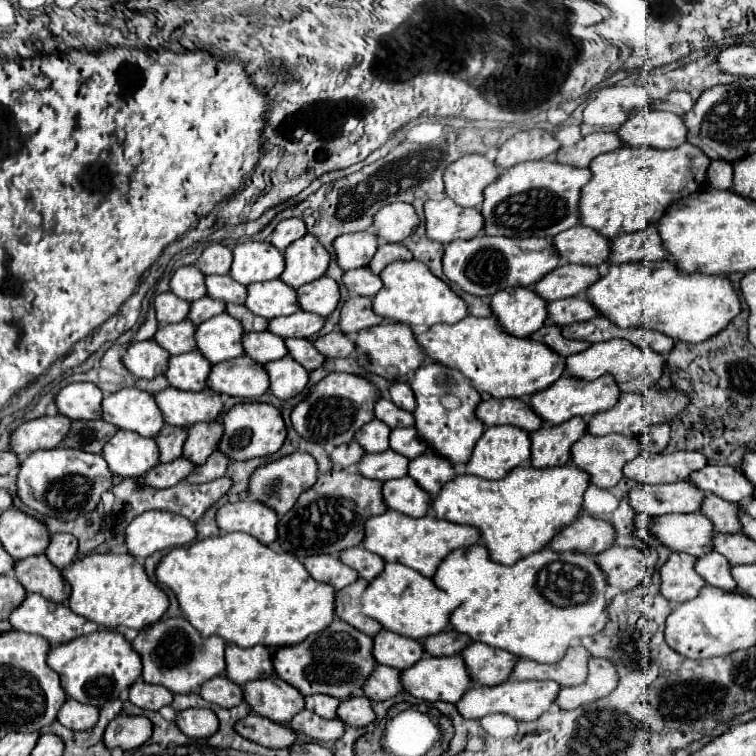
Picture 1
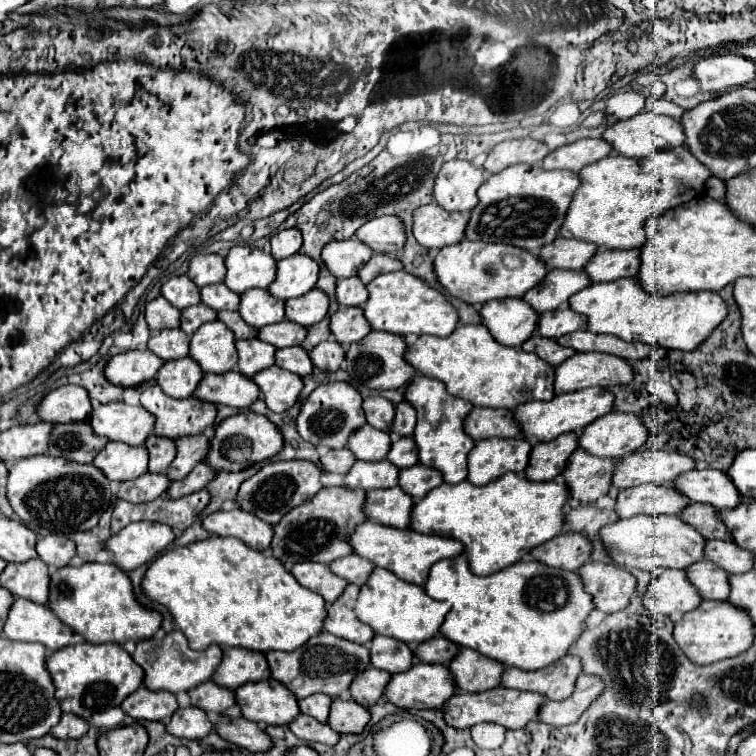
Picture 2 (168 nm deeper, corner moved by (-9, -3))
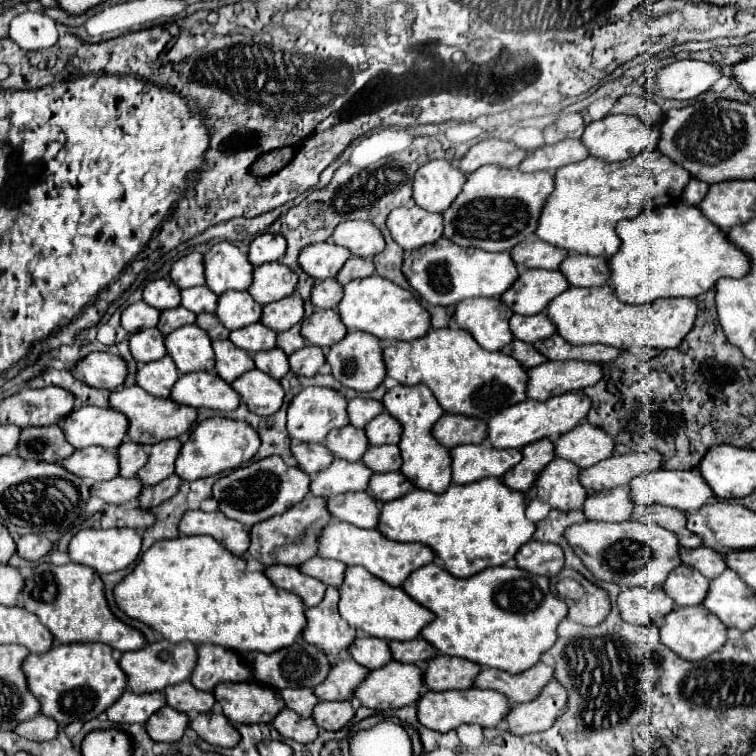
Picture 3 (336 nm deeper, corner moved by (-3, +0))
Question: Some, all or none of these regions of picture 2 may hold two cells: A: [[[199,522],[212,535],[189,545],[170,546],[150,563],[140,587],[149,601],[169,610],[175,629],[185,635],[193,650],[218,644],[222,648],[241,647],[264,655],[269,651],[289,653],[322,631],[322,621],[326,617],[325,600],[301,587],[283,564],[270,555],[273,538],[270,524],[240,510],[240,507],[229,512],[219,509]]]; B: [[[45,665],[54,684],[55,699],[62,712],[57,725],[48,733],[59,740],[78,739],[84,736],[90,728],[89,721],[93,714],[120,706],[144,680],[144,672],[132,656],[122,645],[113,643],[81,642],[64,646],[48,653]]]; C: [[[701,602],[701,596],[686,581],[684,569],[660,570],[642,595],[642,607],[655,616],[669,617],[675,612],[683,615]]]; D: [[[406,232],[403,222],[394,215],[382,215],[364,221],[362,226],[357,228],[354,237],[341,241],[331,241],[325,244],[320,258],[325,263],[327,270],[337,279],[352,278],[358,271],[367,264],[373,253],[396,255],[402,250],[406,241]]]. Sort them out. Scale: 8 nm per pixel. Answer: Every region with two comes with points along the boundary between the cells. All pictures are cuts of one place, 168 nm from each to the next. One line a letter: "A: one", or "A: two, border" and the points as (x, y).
A: two, border (212, 535), (229, 536), (239, 539), (253, 550), (268, 552)
B: two, border (62, 713), (74, 714), (88, 722)
C: one
D: two, border (353, 237), (360, 240), (374, 252)

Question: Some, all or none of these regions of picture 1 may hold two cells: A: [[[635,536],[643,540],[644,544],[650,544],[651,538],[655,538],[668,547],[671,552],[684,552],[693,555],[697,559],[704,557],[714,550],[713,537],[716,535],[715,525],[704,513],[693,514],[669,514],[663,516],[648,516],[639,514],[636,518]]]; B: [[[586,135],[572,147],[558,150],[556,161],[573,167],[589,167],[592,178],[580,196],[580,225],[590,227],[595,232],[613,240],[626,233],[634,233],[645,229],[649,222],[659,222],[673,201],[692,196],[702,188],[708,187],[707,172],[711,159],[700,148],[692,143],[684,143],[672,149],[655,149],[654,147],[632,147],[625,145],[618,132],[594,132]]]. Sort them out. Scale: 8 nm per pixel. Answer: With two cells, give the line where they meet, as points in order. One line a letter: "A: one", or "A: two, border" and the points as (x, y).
A: one
B: two, border (624, 145), (599, 154), (589, 166)

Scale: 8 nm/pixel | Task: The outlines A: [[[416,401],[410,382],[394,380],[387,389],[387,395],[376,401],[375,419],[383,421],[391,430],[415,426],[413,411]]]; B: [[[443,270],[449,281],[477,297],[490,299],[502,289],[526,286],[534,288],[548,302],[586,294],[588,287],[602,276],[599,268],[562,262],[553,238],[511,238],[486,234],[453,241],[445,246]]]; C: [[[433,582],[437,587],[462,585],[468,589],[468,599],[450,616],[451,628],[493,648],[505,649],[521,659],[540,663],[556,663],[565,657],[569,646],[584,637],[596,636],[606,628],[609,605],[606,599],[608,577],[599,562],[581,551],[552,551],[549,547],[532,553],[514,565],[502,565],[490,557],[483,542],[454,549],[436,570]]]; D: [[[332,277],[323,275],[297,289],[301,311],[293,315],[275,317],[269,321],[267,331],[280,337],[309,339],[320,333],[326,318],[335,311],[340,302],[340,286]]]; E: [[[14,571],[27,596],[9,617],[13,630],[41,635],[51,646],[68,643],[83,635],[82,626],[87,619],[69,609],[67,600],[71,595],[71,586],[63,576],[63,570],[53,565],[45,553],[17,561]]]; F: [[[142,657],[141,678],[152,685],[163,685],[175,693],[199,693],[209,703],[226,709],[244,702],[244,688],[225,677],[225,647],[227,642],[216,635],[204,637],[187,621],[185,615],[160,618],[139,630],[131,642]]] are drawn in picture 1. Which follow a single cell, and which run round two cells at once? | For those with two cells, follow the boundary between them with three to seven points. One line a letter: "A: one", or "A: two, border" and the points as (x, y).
A: two, border (387, 394), (399, 407), (412, 412)
B: two, border (562, 263), (542, 276), (535, 283), (534, 287)
C: one
D: two, border (301, 310), (316, 312), (327, 317)
E: two, border (27, 593), (38, 592), (54, 602), (66, 602)
F: two, border (224, 675), (218, 674), (206, 680), (199, 687), (199, 692)

